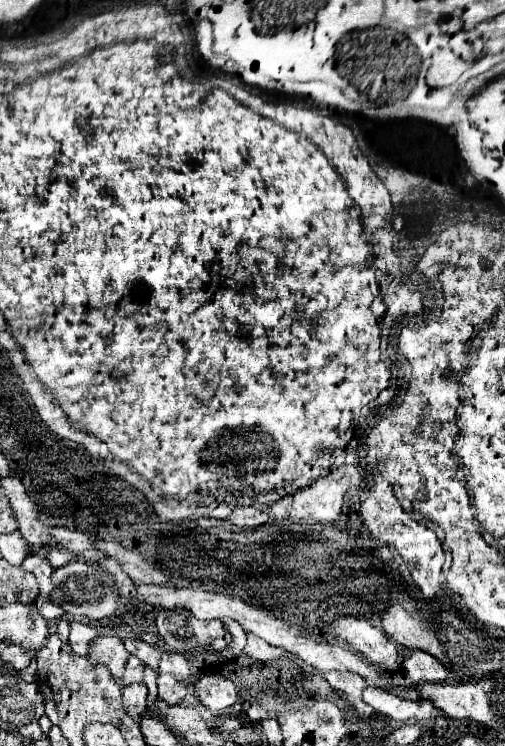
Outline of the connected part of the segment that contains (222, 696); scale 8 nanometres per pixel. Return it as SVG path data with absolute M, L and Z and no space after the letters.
M212 674L210 678L200 676L194 690L196 690L196 698L214 714L230 708L238 700L238 690L234 682L220 674Z

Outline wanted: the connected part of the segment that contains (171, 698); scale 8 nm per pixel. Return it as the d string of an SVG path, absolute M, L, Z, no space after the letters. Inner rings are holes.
M160 674L158 676L158 690L160 690L160 698L168 706L176 706L188 694L188 684L182 684L180 680L174 680L174 676L170 676L170 674Z

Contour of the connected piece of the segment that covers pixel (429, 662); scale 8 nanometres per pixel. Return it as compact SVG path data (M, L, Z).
M414 650L412 656L404 660L404 674L412 684L446 680L446 668L434 656L422 650Z

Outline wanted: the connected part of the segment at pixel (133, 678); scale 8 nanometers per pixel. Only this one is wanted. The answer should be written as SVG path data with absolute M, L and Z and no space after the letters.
M130 656L128 658L128 664L126 664L126 672L124 672L120 684L122 686L130 686L134 682L142 682L142 670L144 670L142 662L138 662L134 656Z

